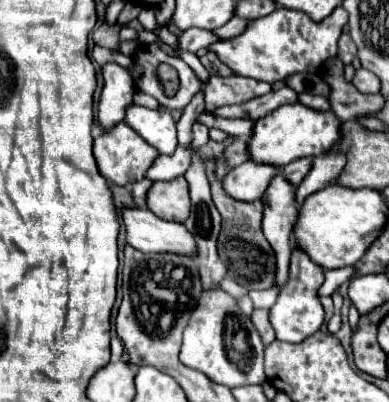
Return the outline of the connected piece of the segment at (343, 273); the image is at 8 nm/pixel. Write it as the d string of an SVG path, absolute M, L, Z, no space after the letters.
M344 267L344 269L326 269L324 271L324 283L318 289L320 295L332 295L342 283L346 283L352 277L354 269L352 267Z

